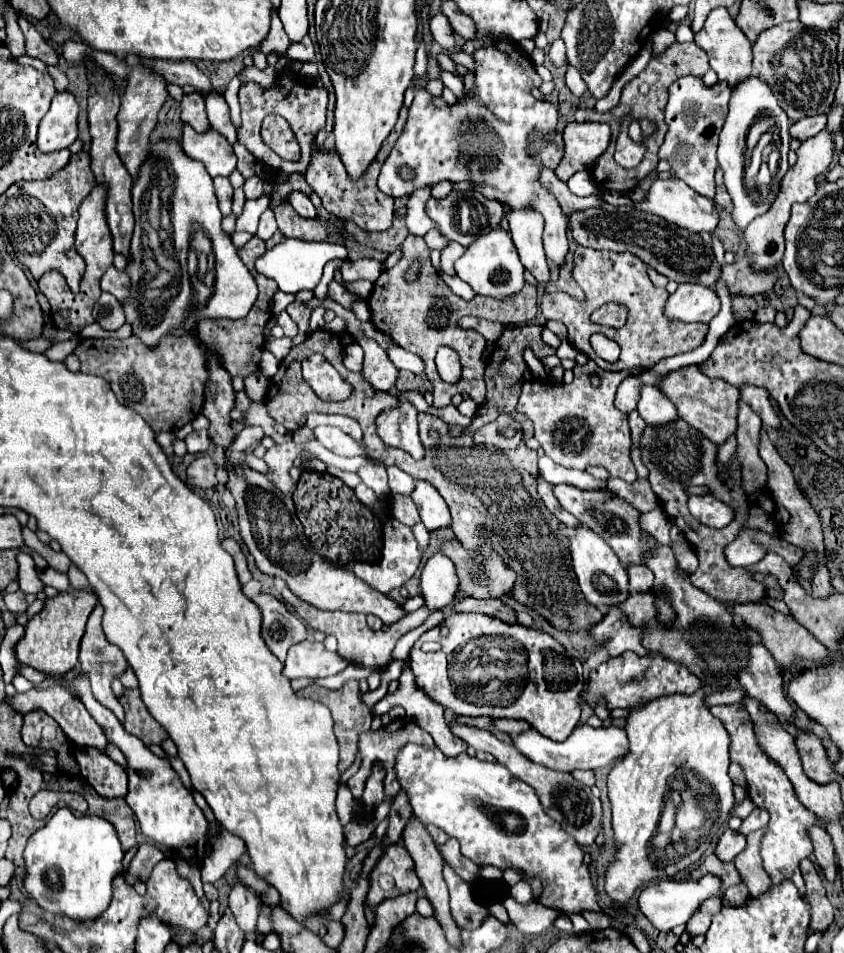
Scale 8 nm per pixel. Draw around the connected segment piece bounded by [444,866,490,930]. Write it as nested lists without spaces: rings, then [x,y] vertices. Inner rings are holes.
[[[444,866],[444,880],[450,888],[450,910],[456,924],[468,930],[478,928],[480,922],[490,916],[490,910],[474,900],[468,882],[464,882],[456,872],[452,872],[450,866]]]

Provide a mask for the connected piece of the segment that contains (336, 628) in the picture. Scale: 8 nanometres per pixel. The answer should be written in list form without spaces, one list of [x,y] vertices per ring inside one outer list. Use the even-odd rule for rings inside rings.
[[[284,588],[282,590],[282,600],[286,604],[290,604],[294,608],[294,612],[308,624],[312,626],[314,630],[320,630],[324,634],[332,634],[336,636],[338,640],[338,654],[342,658],[346,658],[348,662],[352,664],[360,664],[360,666],[376,666],[376,668],[386,668],[394,658],[392,658],[392,650],[396,646],[396,642],[410,630],[418,628],[424,620],[400,620],[392,626],[388,626],[388,630],[370,630],[368,624],[366,624],[366,616],[364,614],[348,614],[348,612],[324,612],[324,610],[318,610],[314,608],[312,604],[300,600],[298,596],[294,596],[290,592],[290,588]]]

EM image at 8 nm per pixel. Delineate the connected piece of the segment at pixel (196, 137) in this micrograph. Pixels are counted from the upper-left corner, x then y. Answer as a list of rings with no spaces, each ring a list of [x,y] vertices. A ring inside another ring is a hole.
[[[184,126],[182,148],[190,158],[204,162],[212,178],[230,176],[236,170],[236,156],[232,152],[232,146],[222,134],[218,134],[212,128],[204,134],[198,134],[190,126]]]

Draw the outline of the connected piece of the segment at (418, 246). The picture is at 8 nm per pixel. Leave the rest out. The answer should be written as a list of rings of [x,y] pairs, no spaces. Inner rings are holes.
[[[408,234],[404,244],[402,244],[402,256],[396,262],[396,266],[392,270],[382,272],[382,276],[376,280],[374,290],[368,298],[370,310],[372,310],[372,324],[388,334],[398,346],[402,346],[404,350],[418,354],[424,362],[426,368],[426,376],[432,382],[432,394],[434,394],[434,404],[432,406],[448,406],[450,398],[458,392],[468,394],[476,404],[482,404],[484,400],[484,348],[486,348],[486,340],[482,334],[478,334],[476,330],[464,330],[458,326],[458,320],[462,316],[474,316],[474,318],[486,318],[486,320],[494,320],[494,322],[502,322],[502,324],[522,324],[522,322],[530,322],[536,316],[536,286],[524,282],[524,288],[520,290],[520,294],[512,294],[512,298],[484,298],[478,296],[470,302],[462,300],[460,296],[456,296],[442,280],[440,276],[434,272],[434,268],[430,266],[430,248],[426,246],[422,236],[414,236]],[[414,260],[422,260],[424,268],[418,276],[416,282],[408,282],[404,278],[404,272],[408,270],[408,266]],[[440,346],[450,346],[452,350],[458,352],[460,362],[462,362],[462,380],[458,384],[448,384],[438,376],[434,358]]]

